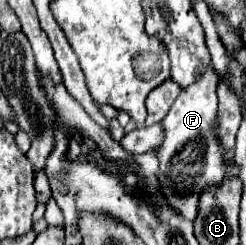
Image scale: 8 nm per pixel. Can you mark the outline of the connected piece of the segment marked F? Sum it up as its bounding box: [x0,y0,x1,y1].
[156,67,226,223]

